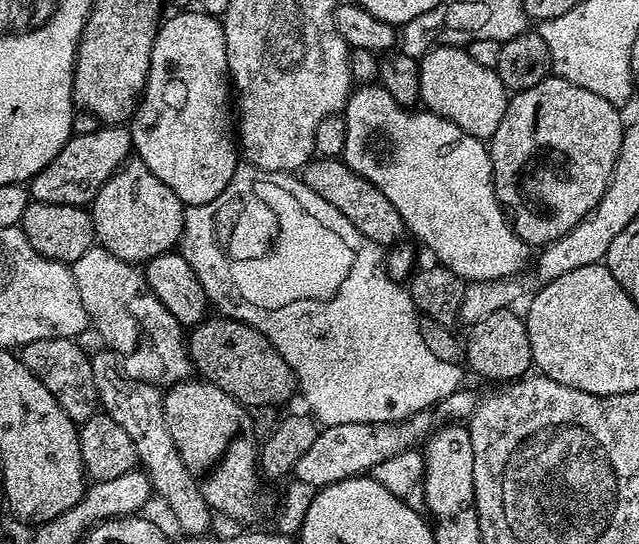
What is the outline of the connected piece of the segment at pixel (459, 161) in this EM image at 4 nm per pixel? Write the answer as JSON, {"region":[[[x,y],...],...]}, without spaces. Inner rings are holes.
{"region":[[[362,85],[351,90],[344,118],[346,136],[342,139],[342,162],[360,173],[360,177],[372,181],[372,185],[396,205],[396,213],[400,213],[407,232],[414,234],[438,258],[435,260],[441,266],[471,283],[508,279],[522,273],[518,271],[525,269],[526,262],[528,267],[531,248],[515,233],[498,202],[490,152],[483,140],[464,133],[464,129],[452,125],[452,121],[430,111],[401,107],[392,93],[380,85]]]}

